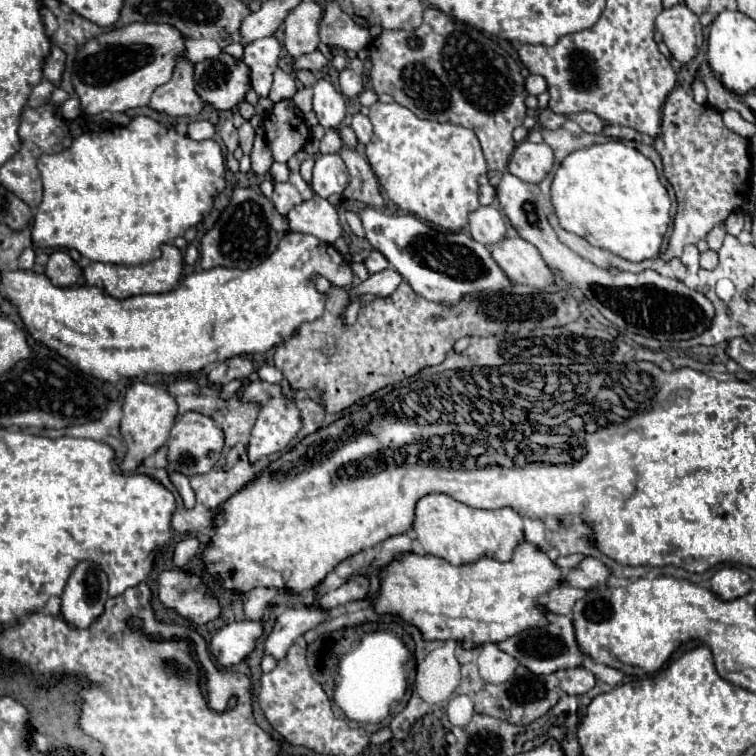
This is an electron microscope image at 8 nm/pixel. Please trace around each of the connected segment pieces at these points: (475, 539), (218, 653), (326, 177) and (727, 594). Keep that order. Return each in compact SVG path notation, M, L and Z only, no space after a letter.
M430 493L416 503L416 517L412 529L416 531L416 539L422 543L426 553L442 557L452 565L472 563L480 557L508 561L512 557L514 547L524 541L522 517L514 509L474 509L444 493Z
M229 610L225 612L224 623L222 629L212 635L210 647L220 667L232 667L252 653L256 639L262 635L262 623L260 621L238 623L232 618L229 619Z
M322 155L316 159L312 189L320 197L330 197L332 193L342 193L350 181L350 173L338 155Z
M724 567L716 571L710 583L712 583L712 593L718 595L722 601L738 599L752 589L752 579L736 567Z

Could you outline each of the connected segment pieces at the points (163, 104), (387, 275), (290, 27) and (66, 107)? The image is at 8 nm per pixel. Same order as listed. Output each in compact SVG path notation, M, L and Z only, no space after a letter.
M186 59L178 61L172 79L152 93L152 99L148 105L172 117L184 117L184 115L192 117L202 111L204 103L194 91L192 65Z
M390 267L390 269L384 269L380 273L374 273L370 279L352 287L348 291L348 295L350 295L350 301L356 301L364 293L372 293L376 297L390 297L402 281L404 279L400 277L400 273L396 273L396 269Z
M318 3L296 5L284 21L284 47L292 57L300 57L316 51L320 37L318 25L322 19L322 9Z
M70 97L61 107L61 114L66 120L73 120L80 115L80 102L77 97Z

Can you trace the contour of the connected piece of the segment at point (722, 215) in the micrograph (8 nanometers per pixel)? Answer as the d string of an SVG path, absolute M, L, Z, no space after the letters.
M680 85L668 95L660 139L664 143L664 149L660 151L664 175L678 201L672 237L666 251L658 255L658 259L670 261L680 257L686 245L694 245L704 239L716 223L726 221L732 211L742 207L752 161L748 155L748 141L738 133L732 133L716 109L710 105L698 105L690 85Z

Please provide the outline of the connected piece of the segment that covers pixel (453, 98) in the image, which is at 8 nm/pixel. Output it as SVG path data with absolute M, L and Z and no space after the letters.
M426 7L424 23L418 29L414 31L384 29L368 45L368 53L372 61L370 81L378 95L380 93L392 95L396 103L412 109L412 113L416 113L418 117L440 123L448 121L472 129L480 139L488 167L492 171L506 171L508 157L516 147L512 131L514 127L522 125L522 119L526 117L524 99L528 93L524 89L524 77L520 75L518 63L510 57L510 53L502 45L496 45L480 29L454 21L436 7Z

